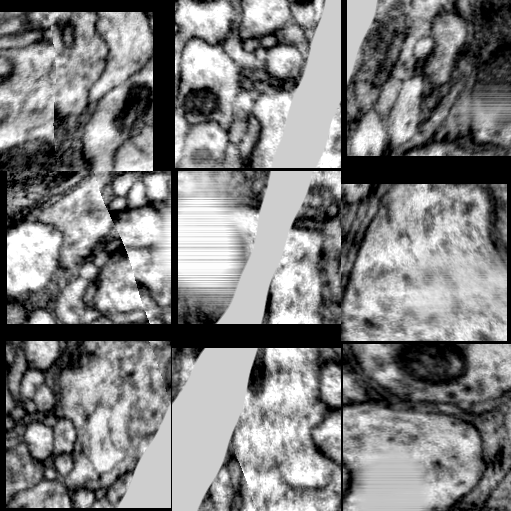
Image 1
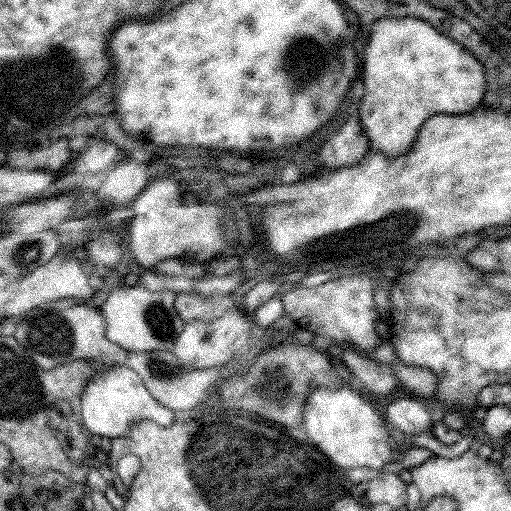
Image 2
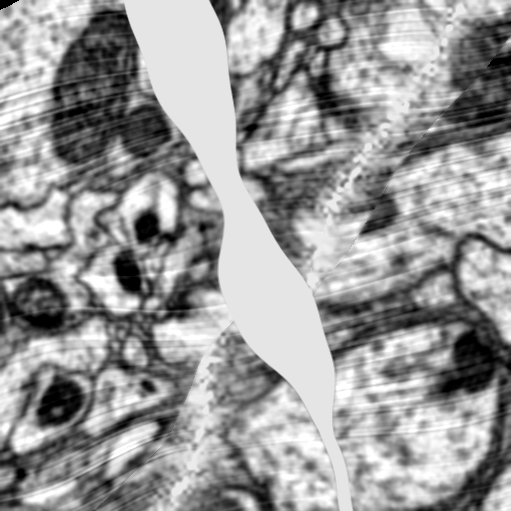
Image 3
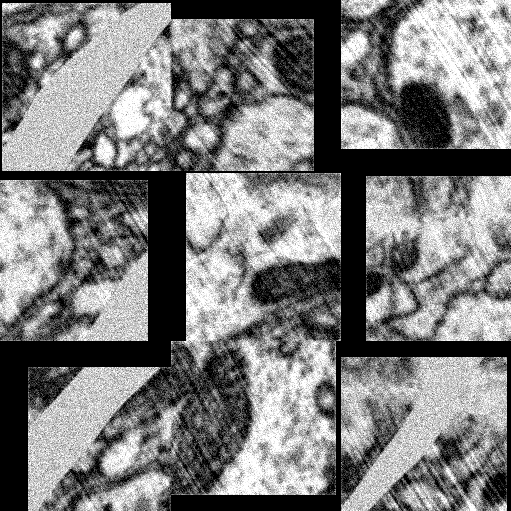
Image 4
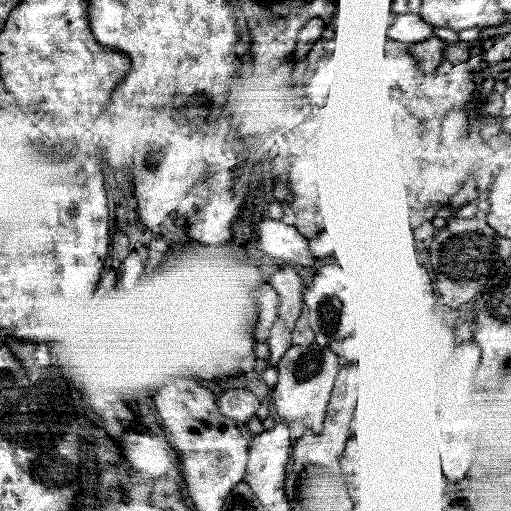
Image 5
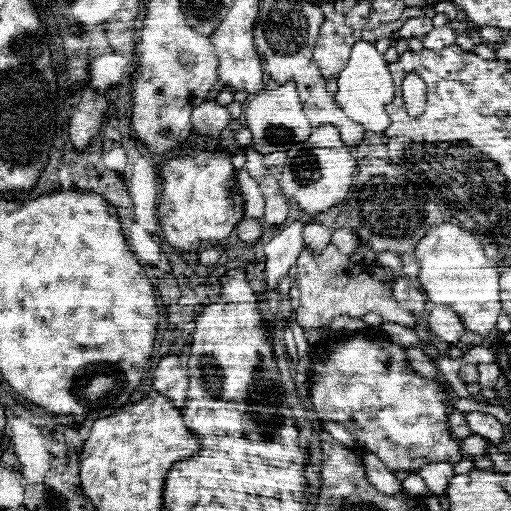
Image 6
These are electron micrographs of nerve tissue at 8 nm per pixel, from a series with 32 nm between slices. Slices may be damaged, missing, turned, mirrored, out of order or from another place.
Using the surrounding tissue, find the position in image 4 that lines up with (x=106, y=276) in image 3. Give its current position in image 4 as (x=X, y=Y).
(x=431, y=254)

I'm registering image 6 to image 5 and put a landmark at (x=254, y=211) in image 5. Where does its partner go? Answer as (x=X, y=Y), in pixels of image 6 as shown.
(x=269, y=286)

